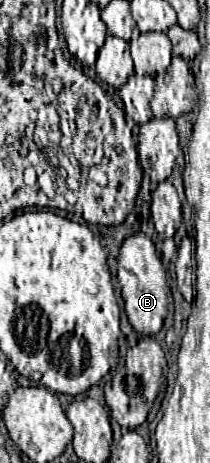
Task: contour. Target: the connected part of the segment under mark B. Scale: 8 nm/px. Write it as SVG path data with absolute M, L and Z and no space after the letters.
M136 233L124 241L118 259L118 283L122 287L126 315L134 331L142 337L158 333L162 329L164 317L168 315L168 283L154 243L144 233Z

